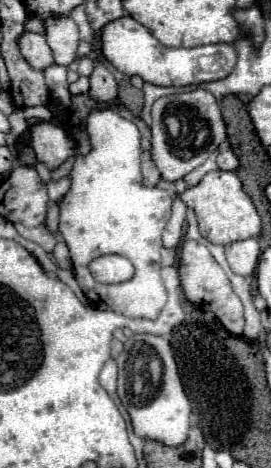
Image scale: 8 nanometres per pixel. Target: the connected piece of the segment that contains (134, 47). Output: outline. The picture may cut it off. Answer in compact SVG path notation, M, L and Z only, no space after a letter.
M124 16L102 28L104 58L126 76L140 76L144 82L160 86L190 86L212 80L222 80L236 66L234 44L210 44L196 48L166 48L142 24Z

